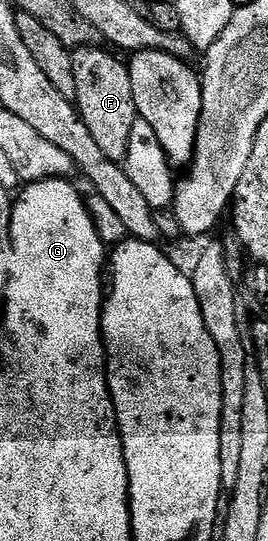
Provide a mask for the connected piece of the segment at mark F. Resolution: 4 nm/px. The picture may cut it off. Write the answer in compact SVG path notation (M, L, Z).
M94 45L72 50L76 89L74 102L79 116L95 140L95 145L106 154L108 160L121 163L130 148L132 126L139 116L126 62L119 61L116 54L100 47L102 46Z

